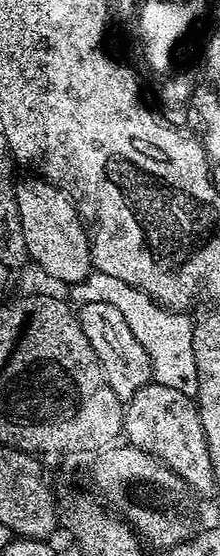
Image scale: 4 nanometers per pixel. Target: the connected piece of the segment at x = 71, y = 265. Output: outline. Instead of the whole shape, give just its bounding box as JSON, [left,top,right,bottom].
[17,179,91,287]

